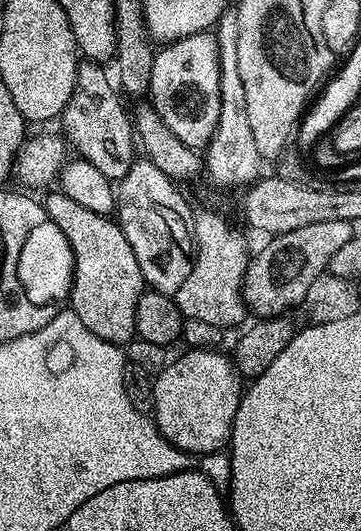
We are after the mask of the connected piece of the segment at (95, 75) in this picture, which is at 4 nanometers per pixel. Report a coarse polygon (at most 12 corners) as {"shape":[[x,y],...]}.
{"shape":[[79,62],[61,130],[121,181],[136,158],[123,96],[100,63]]}

